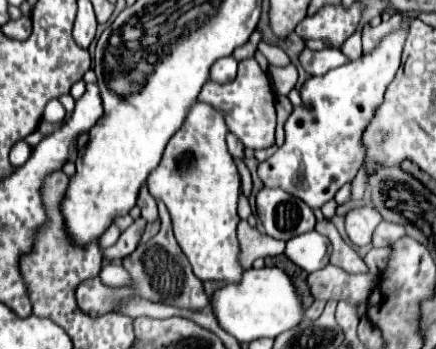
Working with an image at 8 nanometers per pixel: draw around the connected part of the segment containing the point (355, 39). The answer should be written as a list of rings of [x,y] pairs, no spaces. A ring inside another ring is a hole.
[[[355,32],[351,34],[351,38],[347,38],[343,44],[341,44],[341,52],[347,56],[347,58],[359,58],[361,56],[361,32]]]

